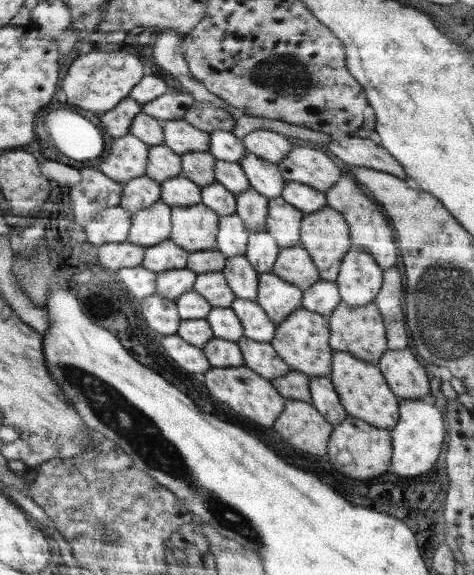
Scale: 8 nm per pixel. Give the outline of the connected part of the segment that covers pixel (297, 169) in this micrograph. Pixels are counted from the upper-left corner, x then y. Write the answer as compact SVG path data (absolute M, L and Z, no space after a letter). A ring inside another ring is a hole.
M312 147L291 148L279 166L286 182L297 181L322 192L329 191L341 179L340 169L330 161L330 157Z

